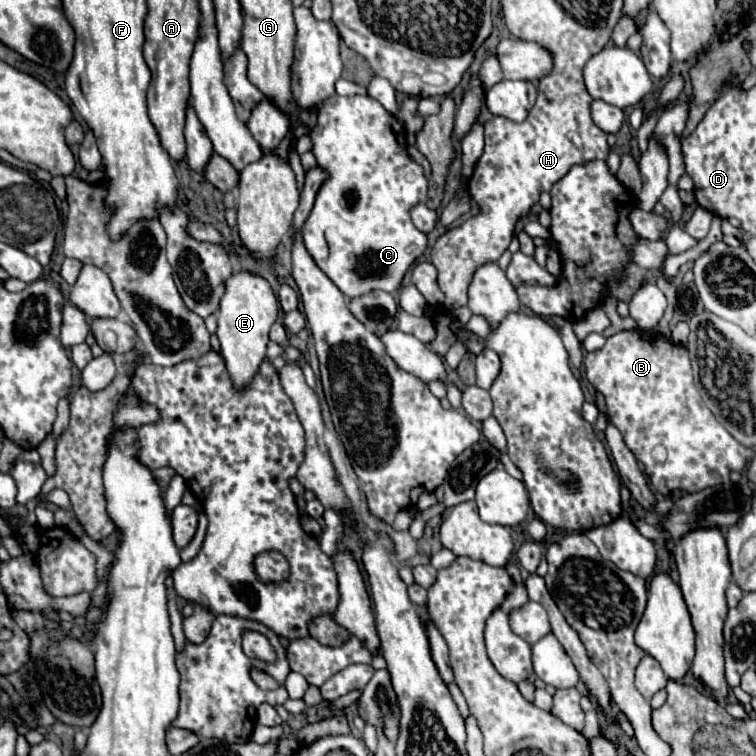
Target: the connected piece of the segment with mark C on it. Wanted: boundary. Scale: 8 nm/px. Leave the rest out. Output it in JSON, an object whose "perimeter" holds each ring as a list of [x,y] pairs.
{"perimeter":[[[332,95],[320,105],[318,121],[310,135],[314,141],[312,153],[316,155],[318,165],[328,171],[328,179],[320,187],[314,209],[302,229],[308,253],[350,299],[374,289],[394,293],[400,287],[408,267],[426,249],[426,235],[414,227],[410,207],[426,201],[428,183],[424,183],[424,169],[406,153],[404,129],[396,117],[392,117],[376,99],[368,95]]]}

